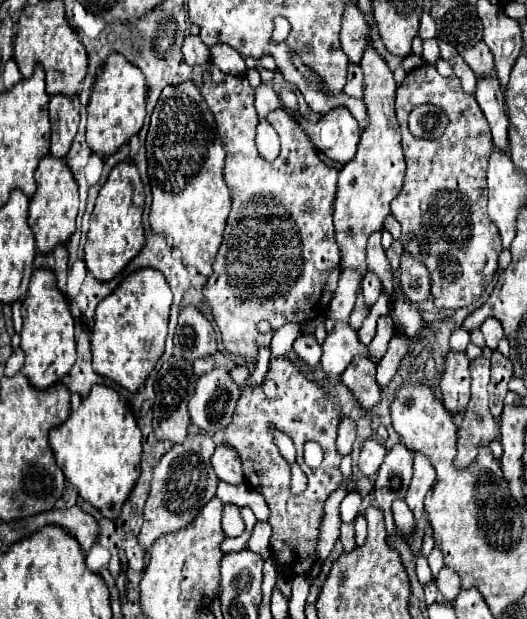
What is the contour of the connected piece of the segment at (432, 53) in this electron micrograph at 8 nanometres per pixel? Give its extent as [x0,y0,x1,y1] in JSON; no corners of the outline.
[422,38,440,65]

